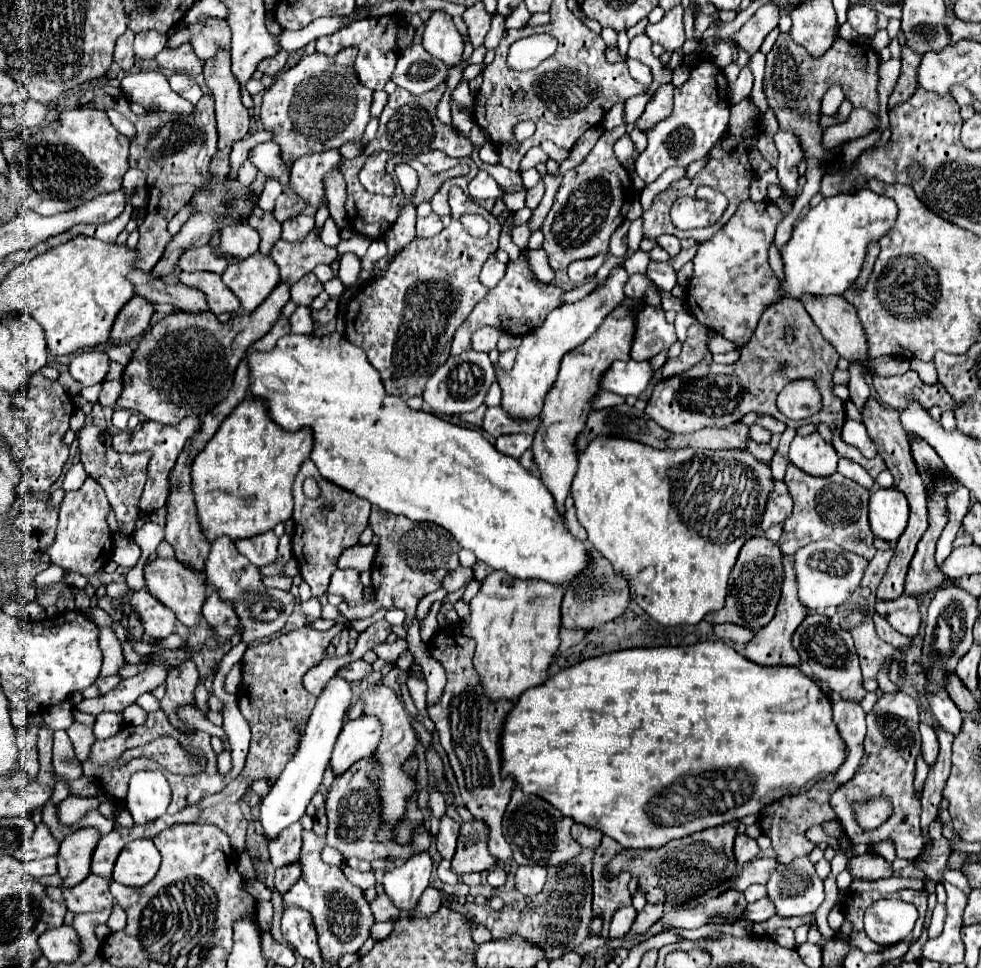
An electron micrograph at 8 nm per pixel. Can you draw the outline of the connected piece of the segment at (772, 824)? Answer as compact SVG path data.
M829 774L827 778L815 782L809 790L799 792L795 796L783 796L781 800L775 800L775 802L771 802L769 806L765 806L761 810L761 814L759 814L759 826L761 826L761 832L771 840L771 848L775 850L775 854L777 854L775 860L779 864L783 864L783 862L787 864L795 856L807 856L807 854L811 854L811 850L815 848L815 844L811 840L807 840L805 832L811 826L815 826L815 824L837 820L835 812L829 806L829 796L833 794L835 788L837 788L835 774Z

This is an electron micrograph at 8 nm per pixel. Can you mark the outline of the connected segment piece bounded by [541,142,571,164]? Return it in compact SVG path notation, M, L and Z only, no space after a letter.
M543 142L541 148L543 148L543 150L545 150L545 152L555 160L555 162L559 162L559 164L561 164L563 160L567 160L569 154L571 154L569 150L559 150L559 148L555 148L551 142Z

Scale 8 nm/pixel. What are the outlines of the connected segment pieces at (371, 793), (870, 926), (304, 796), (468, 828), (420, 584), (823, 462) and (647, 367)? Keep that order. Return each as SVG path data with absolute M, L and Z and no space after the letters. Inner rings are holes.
M363 758L355 762L343 776L335 778L329 794L327 794L327 818L329 818L329 830L327 830L327 846L339 850L343 858L363 858L367 862L373 862L375 858L411 858L413 854L425 852L429 848L431 836L421 826L419 832L413 834L413 842L409 846L399 846L397 840L391 842L375 842L375 826L379 826L379 796L375 794L375 786L367 782L367 772L375 766L369 758Z
M885 898L865 910L865 934L881 946L893 946L913 932L915 920L917 908L913 904Z
M333 676L325 692L317 698L317 704L311 712L307 730L299 742L299 748L291 762L281 772L277 784L271 788L271 792L261 800L261 826L263 836L269 842L273 842L287 826L295 824L303 814L307 804L311 802L313 794L319 790L323 772L329 766L331 758L331 746L335 744L335 738L339 736L339 730L343 728L343 718L347 714L347 708L351 704L351 684L339 676Z
M481 820L473 822L463 822L461 832L459 832L459 842L457 842L457 852L455 858L451 860L453 872L457 876L463 876L467 872L489 872L495 864L497 858L489 854L487 850L487 840L489 840L489 828Z
M377 506L371 508L369 526L381 538L371 568L375 600L356 605L343 601L337 608L349 620L368 618L381 608L401 608L405 610L407 620L411 620L415 618L415 606L419 604L419 600L435 592L441 586L443 578L459 568L457 554L461 546L441 526L429 522L411 522L409 518L387 514Z
M817 432L805 438L795 436L789 450L789 462L809 476L831 476L837 470L837 460L835 448Z
M627 360L627 362L613 362L613 366L607 370L607 374L603 374L603 390L615 392L619 396L639 396L647 384L653 378L653 368L651 364L645 362L635 362L635 360Z

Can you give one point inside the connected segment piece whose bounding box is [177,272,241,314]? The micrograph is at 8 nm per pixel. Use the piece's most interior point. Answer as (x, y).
(220, 299)

